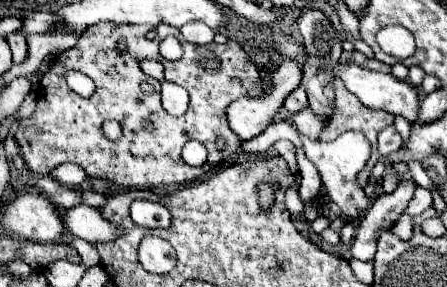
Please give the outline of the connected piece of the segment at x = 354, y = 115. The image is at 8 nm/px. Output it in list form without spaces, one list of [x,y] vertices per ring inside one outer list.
[[[334,81],[334,95],[336,95],[336,99],[334,99],[332,117],[324,125],[319,139],[324,142],[332,141],[334,137],[338,137],[344,131],[360,131],[360,133],[364,133],[364,137],[372,145],[372,155],[368,159],[368,165],[358,175],[358,185],[364,189],[366,183],[368,183],[370,171],[372,171],[372,167],[376,165],[376,161],[380,157],[378,149],[376,149],[376,137],[384,127],[392,125],[394,115],[362,105],[358,97],[354,97],[352,93],[348,93],[344,89],[342,81]]]

